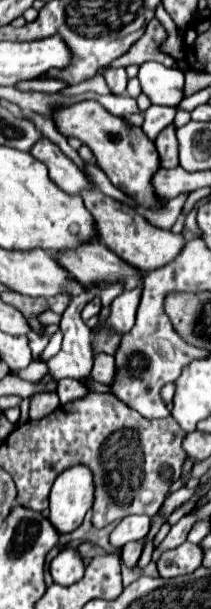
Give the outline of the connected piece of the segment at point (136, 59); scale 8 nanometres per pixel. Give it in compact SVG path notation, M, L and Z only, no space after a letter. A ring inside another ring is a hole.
M154 18L154 20L148 24L146 34L144 34L140 40L136 40L124 56L120 56L120 58L116 58L112 64L108 64L106 70L116 68L116 66L124 66L124 68L126 68L126 66L130 66L130 64L142 64L142 62L148 62L148 60L156 60L156 62L160 62L160 64L164 64L164 66L176 66L176 60L174 60L172 56L166 56L166 54L160 50L161 44L167 37L168 34L166 30L162 28L162 24Z

